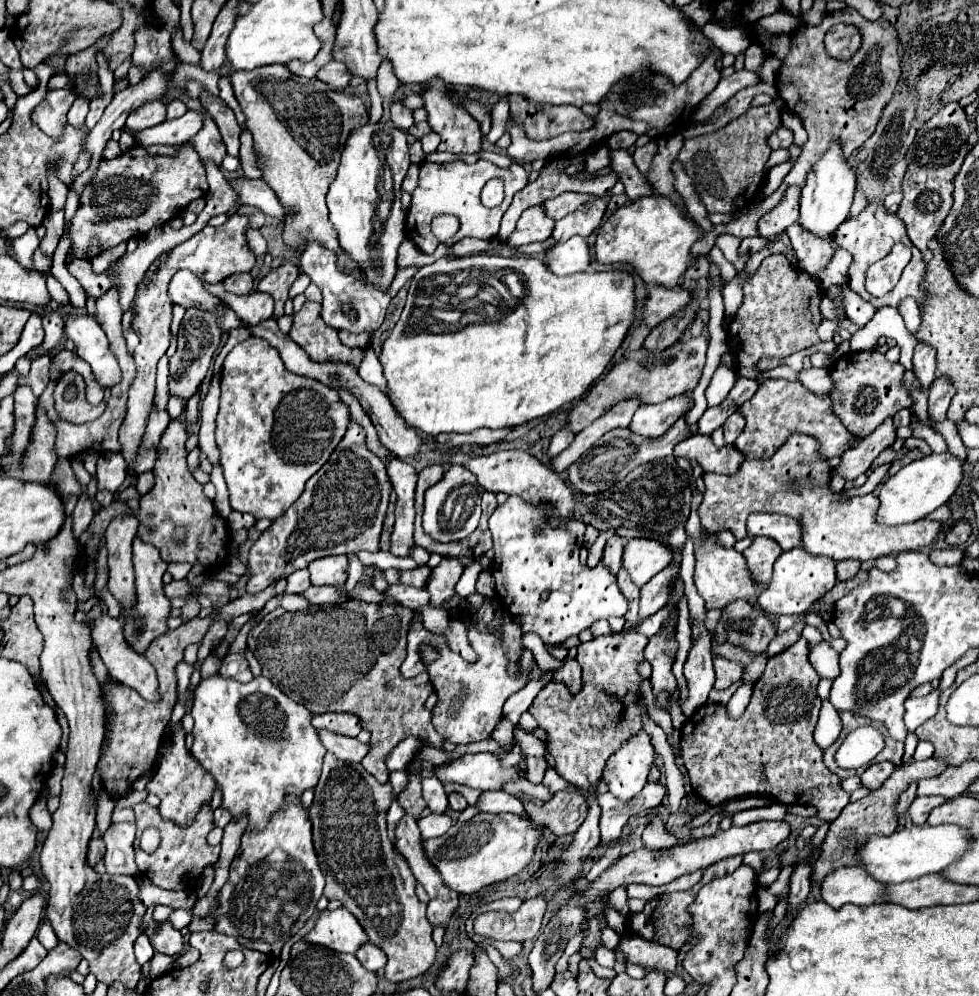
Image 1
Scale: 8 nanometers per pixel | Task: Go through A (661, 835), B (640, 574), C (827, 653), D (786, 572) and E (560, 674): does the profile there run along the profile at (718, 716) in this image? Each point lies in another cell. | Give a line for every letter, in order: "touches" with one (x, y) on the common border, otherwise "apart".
A: apart
B: apart
C: touches (810, 662)
D: apart
E: apart

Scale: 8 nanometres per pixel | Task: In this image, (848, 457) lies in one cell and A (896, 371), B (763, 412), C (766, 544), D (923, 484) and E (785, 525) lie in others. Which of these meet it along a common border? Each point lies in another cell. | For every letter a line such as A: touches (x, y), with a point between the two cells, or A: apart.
A: touches (873, 430)
B: touches (848, 448)
C: apart
D: apart
E: apart

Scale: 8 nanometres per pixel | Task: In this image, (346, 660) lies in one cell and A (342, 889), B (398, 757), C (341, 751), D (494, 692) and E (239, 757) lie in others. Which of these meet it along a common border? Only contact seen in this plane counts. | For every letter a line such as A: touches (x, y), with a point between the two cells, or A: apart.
A: touches (371, 774)
B: touches (395, 746)
C: touches (366, 753)
D: touches (405, 647)
E: touches (288, 695)

